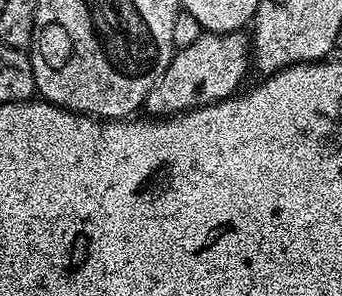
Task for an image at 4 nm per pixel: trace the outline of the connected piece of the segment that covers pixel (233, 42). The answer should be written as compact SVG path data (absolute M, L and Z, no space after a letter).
M243 30L202 33L194 45L186 45L173 54L166 73L162 73L154 89L150 89L143 110L152 117L167 117L220 103L237 94L247 71L250 71L250 39Z

